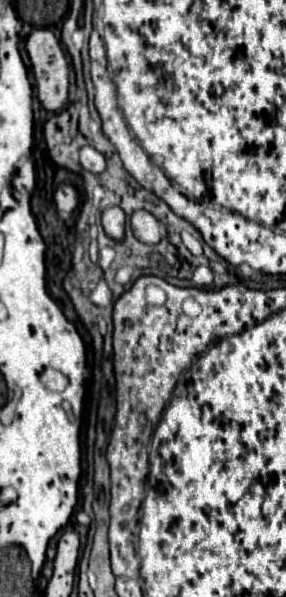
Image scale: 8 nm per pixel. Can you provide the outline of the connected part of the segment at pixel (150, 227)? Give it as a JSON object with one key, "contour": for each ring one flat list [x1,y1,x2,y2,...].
{"contour":[[134,211,132,219,130,219,130,225,132,225,132,233,138,241,142,243,160,243,162,239,162,233,160,233,160,221,150,213,150,211]]}

